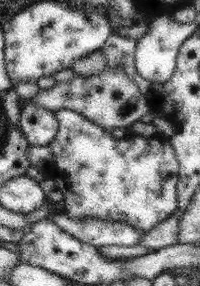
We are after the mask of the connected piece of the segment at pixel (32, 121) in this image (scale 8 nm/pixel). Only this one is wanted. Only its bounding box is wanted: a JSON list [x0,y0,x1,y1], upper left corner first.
[18,101,58,146]

